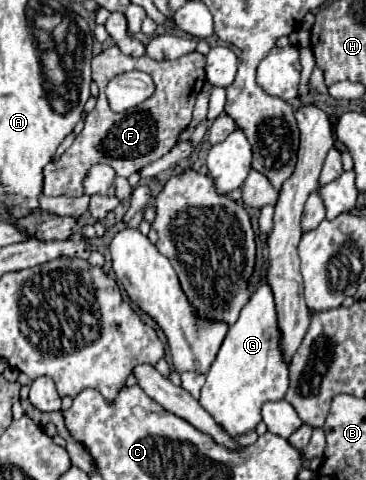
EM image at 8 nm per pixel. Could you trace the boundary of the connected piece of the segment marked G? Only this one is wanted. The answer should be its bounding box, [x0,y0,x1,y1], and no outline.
[199,206,289,436]

